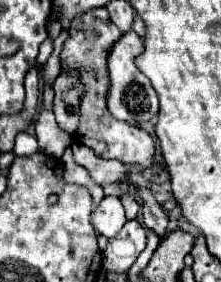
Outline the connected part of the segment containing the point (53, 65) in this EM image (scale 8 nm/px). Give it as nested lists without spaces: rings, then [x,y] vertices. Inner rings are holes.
[[[63,31],[53,43],[55,43],[55,49],[53,49],[53,53],[51,53],[51,57],[49,57],[49,61],[43,65],[43,69],[41,69],[41,77],[43,77],[43,81],[45,81],[45,85],[53,85],[53,81],[57,79],[57,75],[59,75],[59,71],[61,71],[61,67],[59,67],[59,53],[61,53],[61,47],[63,47],[63,41],[67,39],[67,31]]]

